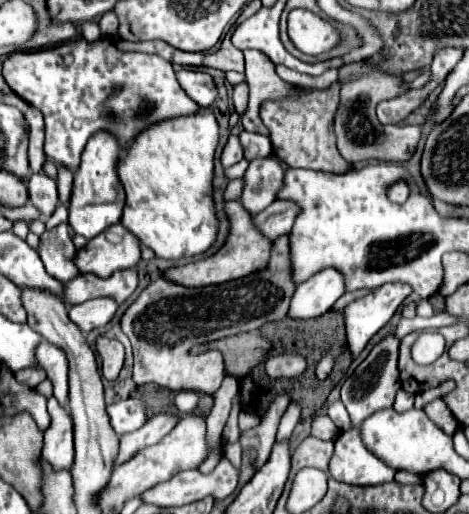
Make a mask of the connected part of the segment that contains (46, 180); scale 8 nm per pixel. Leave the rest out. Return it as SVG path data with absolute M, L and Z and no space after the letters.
M36 172L28 178L28 194L34 206L42 212L44 220L50 218L58 206L58 190L56 180L46 176L44 172Z

